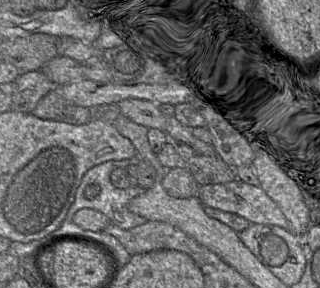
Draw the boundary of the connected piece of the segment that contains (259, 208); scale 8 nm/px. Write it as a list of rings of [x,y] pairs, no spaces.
[[[239,180],[226,184],[203,185],[198,197],[204,206],[235,214],[252,225],[290,230],[286,216],[262,187]]]

